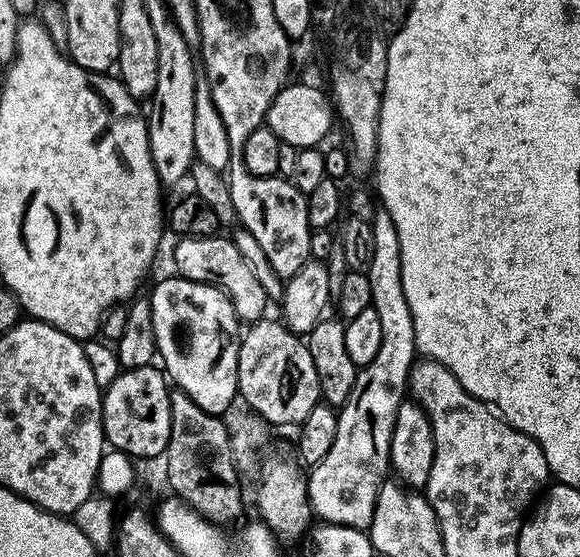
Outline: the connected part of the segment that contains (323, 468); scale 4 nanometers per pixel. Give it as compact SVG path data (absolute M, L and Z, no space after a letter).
M382 208L376 209L371 227L373 228L373 248L377 252L391 250L391 272L377 272L378 270L367 272L369 285L373 291L371 306L377 312L379 323L381 323L381 348L377 351L377 356L369 360L369 364L358 367L353 380L353 392L349 392L349 400L345 400L345 404L337 410L339 416L337 436L333 439L325 460L310 467L307 474L307 495L311 501L314 517L333 526L348 526L362 531L370 527L379 489L389 474L390 437L393 436L398 406L405 401L405 395L409 390L411 368L417 361L413 312L409 312L409 304L405 300L405 288L401 288L401 244L397 244L397 230L393 225L392 217Z

